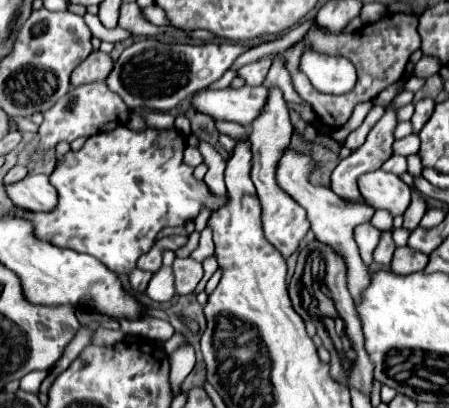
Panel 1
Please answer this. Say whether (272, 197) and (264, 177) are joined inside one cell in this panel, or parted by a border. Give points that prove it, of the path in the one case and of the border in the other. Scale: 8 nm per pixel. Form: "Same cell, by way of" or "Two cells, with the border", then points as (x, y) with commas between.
Same cell, by way of (273, 194)

